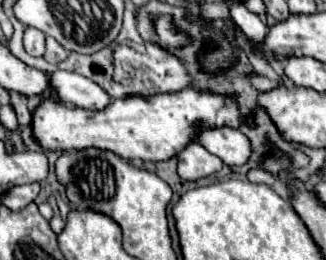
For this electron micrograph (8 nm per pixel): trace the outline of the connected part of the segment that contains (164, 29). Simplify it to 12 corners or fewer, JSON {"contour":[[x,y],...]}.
{"contour":[[166,16],[156,20],[158,44],[178,48],[186,44],[186,36],[172,26]]}

